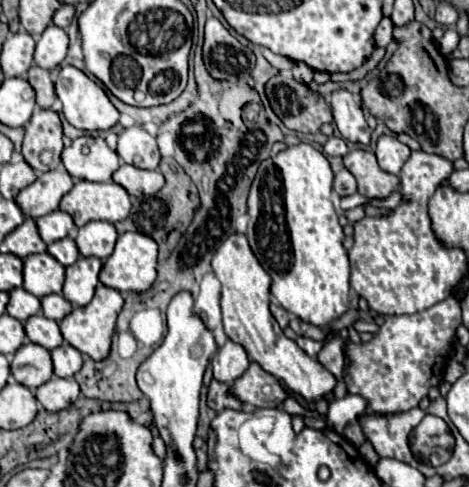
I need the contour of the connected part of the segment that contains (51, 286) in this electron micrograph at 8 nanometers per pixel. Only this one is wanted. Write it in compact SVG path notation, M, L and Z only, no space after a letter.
M50 253L28 255L24 259L24 289L40 299L50 293L62 293L64 271L64 265Z

